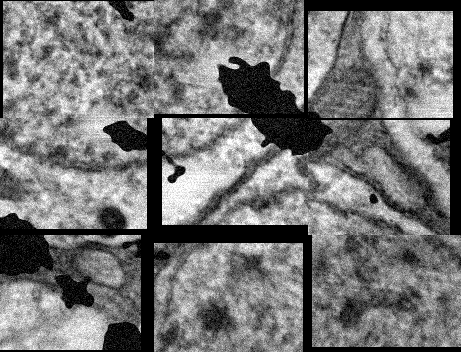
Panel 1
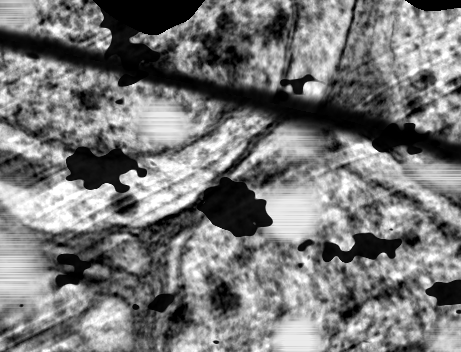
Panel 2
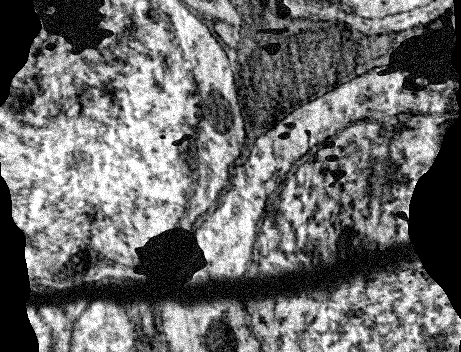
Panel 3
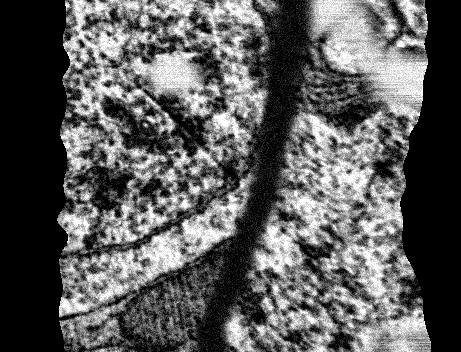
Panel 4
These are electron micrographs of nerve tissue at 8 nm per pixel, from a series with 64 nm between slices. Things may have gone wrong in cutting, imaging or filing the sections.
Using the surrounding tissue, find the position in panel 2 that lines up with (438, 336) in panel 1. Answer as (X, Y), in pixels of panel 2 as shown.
(438, 327)

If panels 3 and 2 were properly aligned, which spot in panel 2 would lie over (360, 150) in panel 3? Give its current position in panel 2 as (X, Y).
(257, 68)

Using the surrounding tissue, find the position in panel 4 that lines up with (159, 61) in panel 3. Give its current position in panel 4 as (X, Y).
(264, 301)

